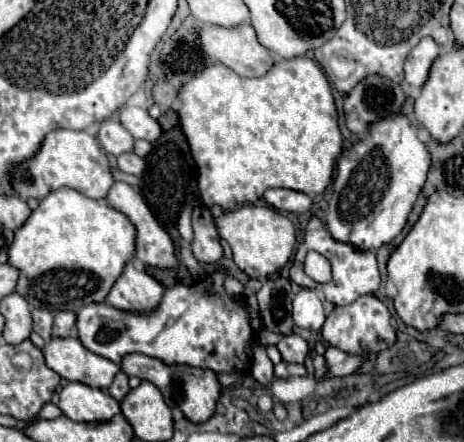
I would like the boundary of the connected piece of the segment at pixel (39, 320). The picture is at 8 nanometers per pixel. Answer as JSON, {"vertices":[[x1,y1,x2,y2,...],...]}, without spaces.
{"vertices":[[32,310,32,318,34,318,34,332,38,332,44,340,48,340,54,320,52,314,48,310]]}

